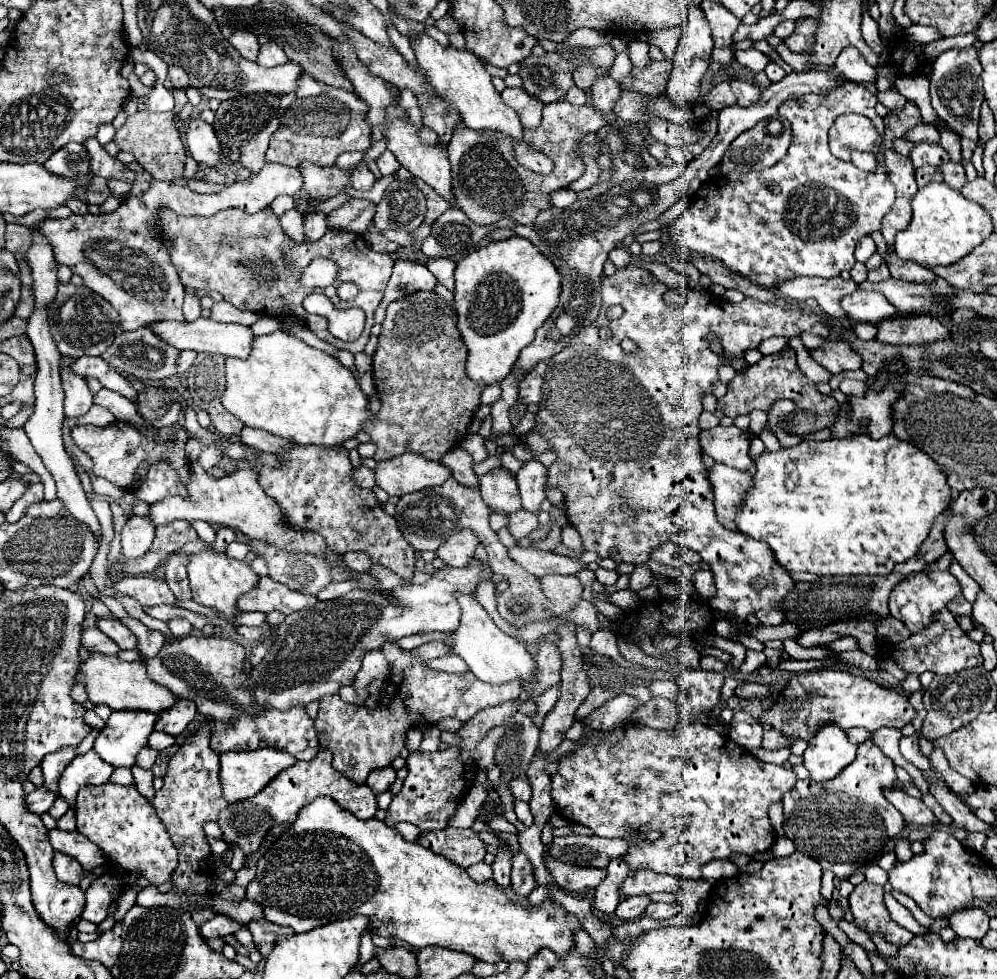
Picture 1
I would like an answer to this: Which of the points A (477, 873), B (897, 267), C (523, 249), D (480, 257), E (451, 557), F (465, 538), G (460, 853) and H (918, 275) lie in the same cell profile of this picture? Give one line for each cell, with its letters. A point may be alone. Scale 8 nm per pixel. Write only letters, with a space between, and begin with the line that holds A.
A
B H
C D
E F
G

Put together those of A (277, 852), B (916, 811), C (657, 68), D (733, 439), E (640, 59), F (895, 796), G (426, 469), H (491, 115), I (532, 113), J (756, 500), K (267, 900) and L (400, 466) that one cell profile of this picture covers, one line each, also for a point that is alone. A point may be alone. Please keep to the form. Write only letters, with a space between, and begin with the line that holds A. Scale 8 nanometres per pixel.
A K
B F
C
D
E
G L
H
I
J

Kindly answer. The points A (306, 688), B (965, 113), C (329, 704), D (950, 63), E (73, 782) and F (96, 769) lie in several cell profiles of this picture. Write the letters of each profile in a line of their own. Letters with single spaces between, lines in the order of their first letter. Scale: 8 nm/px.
A
B D
C
E F

